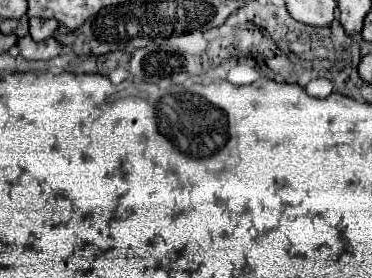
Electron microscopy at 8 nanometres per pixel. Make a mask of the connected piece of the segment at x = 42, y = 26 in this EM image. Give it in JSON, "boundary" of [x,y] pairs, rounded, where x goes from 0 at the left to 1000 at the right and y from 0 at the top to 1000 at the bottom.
{"boundary":[[[89,61],[78,76],[78,90],[83,90],[83,133],[94,147],[116,147],[116,140],[137,133],[148,119],[148,104],[159,97],[153,68],[110,68],[110,61]]]}

